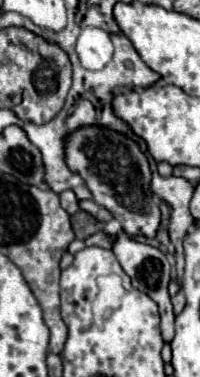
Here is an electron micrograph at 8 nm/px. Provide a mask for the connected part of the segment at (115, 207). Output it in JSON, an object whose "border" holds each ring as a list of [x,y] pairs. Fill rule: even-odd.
{"border":[[[82,126],[64,138],[64,160],[72,172],[84,178],[94,202],[104,206],[122,224],[128,236],[156,236],[160,210],[152,200],[152,170],[136,140],[106,126]]]}

